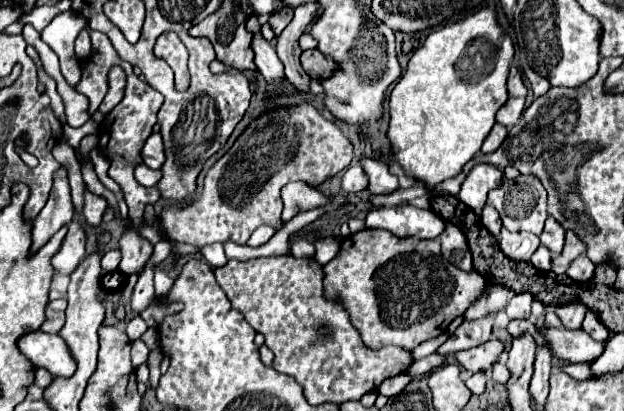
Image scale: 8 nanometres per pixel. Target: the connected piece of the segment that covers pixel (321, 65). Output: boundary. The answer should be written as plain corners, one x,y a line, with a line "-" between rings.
317,48
303,51
300,63
303,69
306,70
306,74
314,80
322,80
322,76
326,76
326,72
330,72
330,60
326,60

